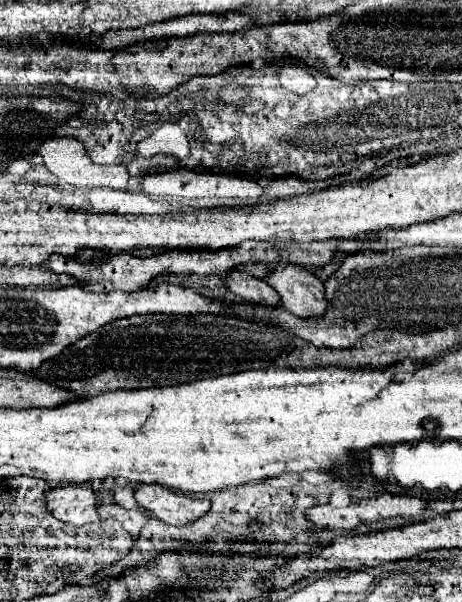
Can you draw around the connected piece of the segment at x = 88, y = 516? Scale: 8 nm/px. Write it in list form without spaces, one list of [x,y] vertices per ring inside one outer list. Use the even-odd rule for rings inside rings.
[[[91,483],[53,487],[45,497],[49,511],[63,523],[81,527],[99,521],[97,509],[101,503],[101,495],[93,491]]]

